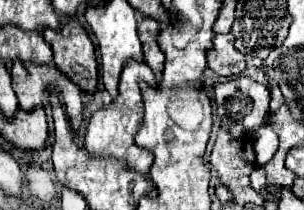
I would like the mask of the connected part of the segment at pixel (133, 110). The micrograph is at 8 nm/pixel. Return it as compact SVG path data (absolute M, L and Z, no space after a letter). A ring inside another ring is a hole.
M136 60L126 62L126 66L122 70L122 78L120 78L120 94L110 104L110 108L104 108L104 110L98 110L98 112L92 114L92 118L88 122L88 128L86 128L84 146L86 146L90 156L106 156L106 158L122 160L122 162L128 164L128 168L132 172L148 176L154 156L152 152L142 150L134 144L134 136L140 128L140 122L144 120L144 104L142 104L142 92L140 92L140 80L142 78L146 78L146 82L156 80L148 64L136 62Z

